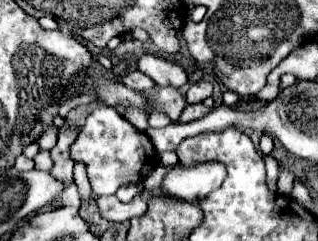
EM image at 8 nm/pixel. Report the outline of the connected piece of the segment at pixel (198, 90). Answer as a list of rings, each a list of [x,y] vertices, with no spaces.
[[[200,80],[200,82],[192,84],[190,90],[186,92],[186,100],[188,100],[188,104],[202,102],[202,100],[206,100],[208,96],[212,96],[212,84],[206,82],[206,80]]]

